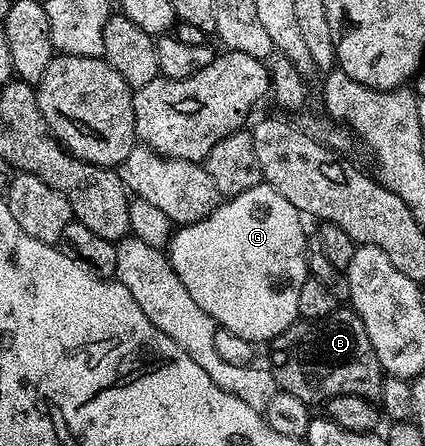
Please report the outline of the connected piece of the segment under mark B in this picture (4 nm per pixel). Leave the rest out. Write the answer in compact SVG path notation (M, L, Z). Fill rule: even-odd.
M336 309L331 314L320 319L297 321L289 329L282 331L279 336L271 340L271 360L269 366L275 373L275 380L279 390L293 393L293 397L307 399L307 387L315 395L320 395L323 401L333 395L360 395L375 401L380 398L385 372L379 366L377 353L373 353L373 345L369 345L369 333L365 333L365 325L361 325L361 317L353 309ZM307 351L315 351L315 368L307 375Z

